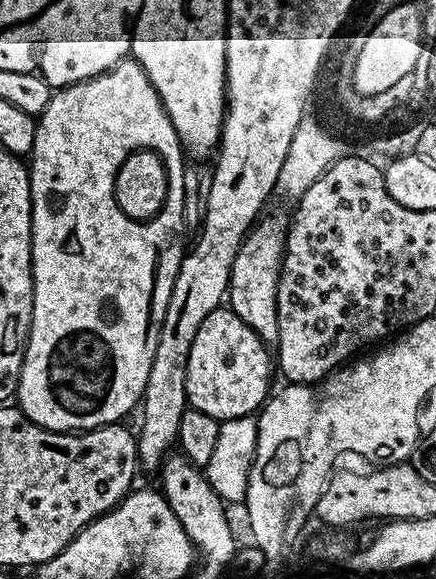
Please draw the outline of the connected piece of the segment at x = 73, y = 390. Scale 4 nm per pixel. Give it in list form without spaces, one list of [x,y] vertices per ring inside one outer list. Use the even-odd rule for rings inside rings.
[[[133,58],[121,60],[114,68],[102,72],[93,80],[79,84],[70,84],[59,88],[51,95],[48,106],[37,117],[34,125],[36,138],[28,157],[30,169],[30,197],[32,198],[32,278],[34,279],[34,297],[32,298],[32,322],[26,339],[26,353],[22,359],[22,369],[18,375],[17,407],[33,424],[40,425],[53,432],[81,432],[88,428],[99,428],[102,424],[119,423],[130,411],[139,407],[148,382],[148,370],[152,370],[152,358],[156,354],[156,342],[160,326],[164,322],[164,310],[168,310],[168,298],[176,282],[178,267],[184,255],[182,248],[182,211],[186,208],[186,168],[182,165],[184,153],[182,143],[178,141],[176,130],[156,94],[148,82],[148,74]],[[134,144],[150,144],[166,156],[166,168],[170,168],[170,200],[162,208],[162,216],[154,224],[134,224],[124,210],[120,210],[116,198],[110,196],[110,187],[114,185],[114,168],[118,160],[134,148]]]

